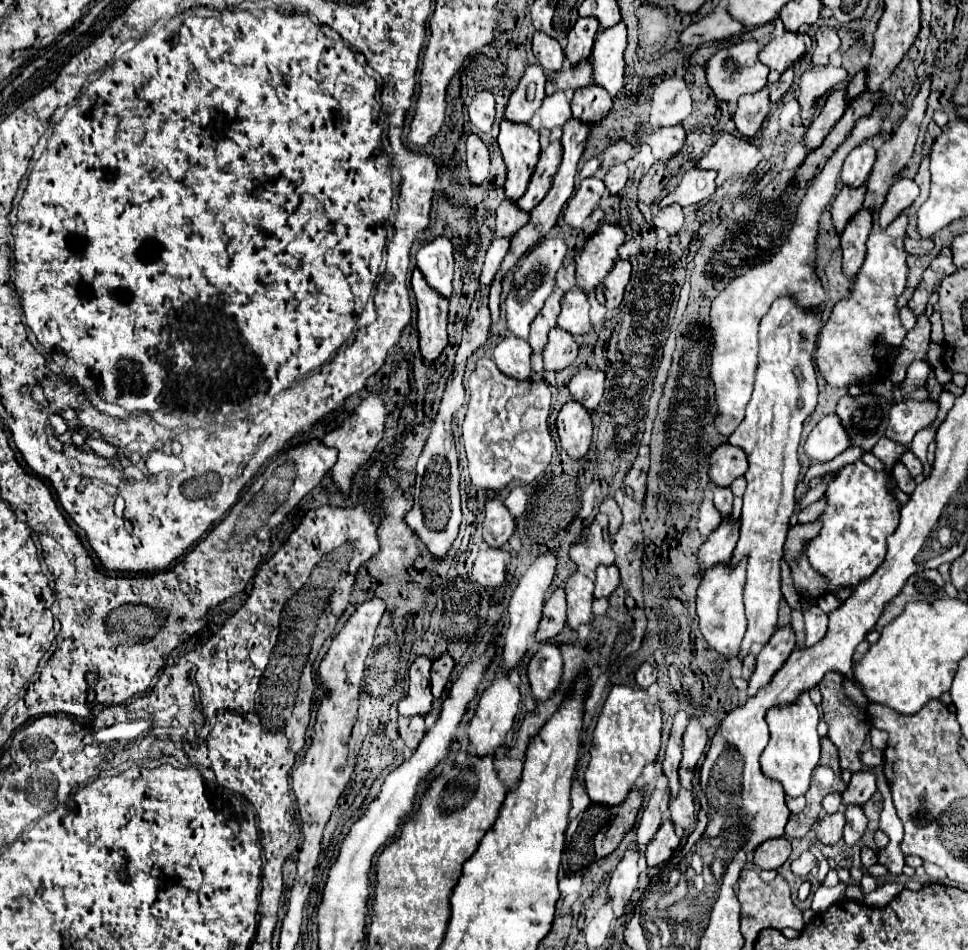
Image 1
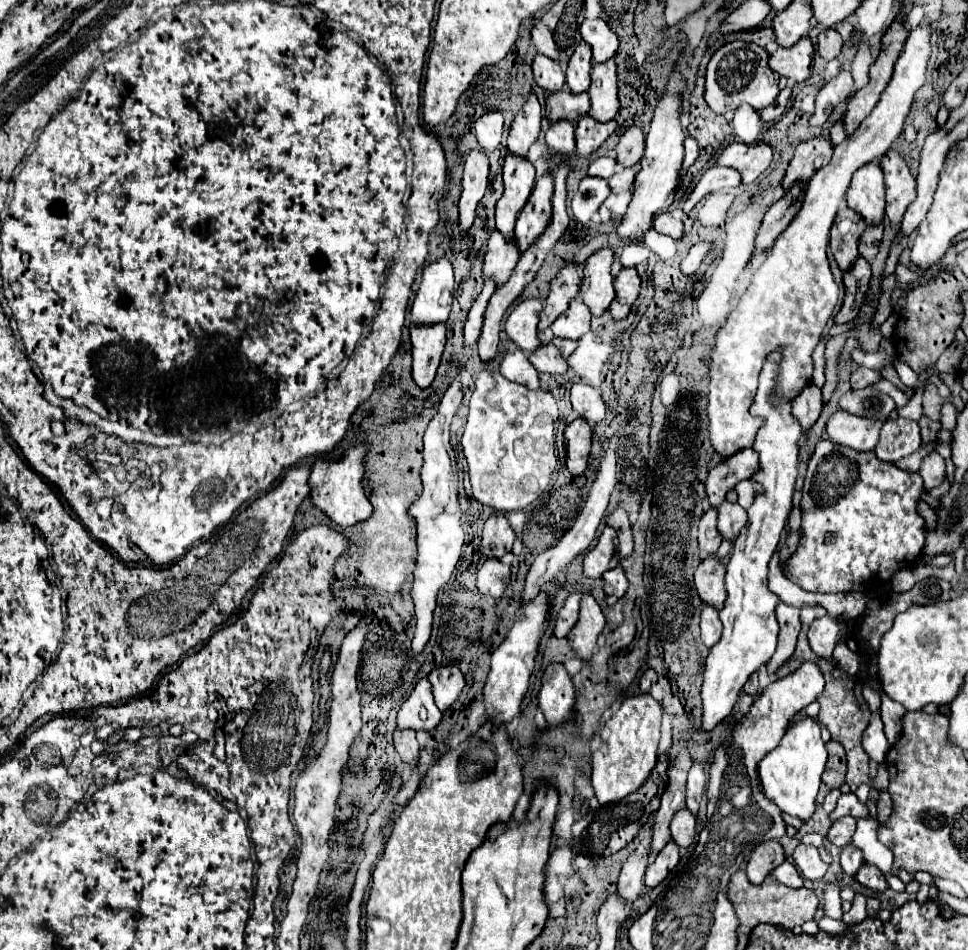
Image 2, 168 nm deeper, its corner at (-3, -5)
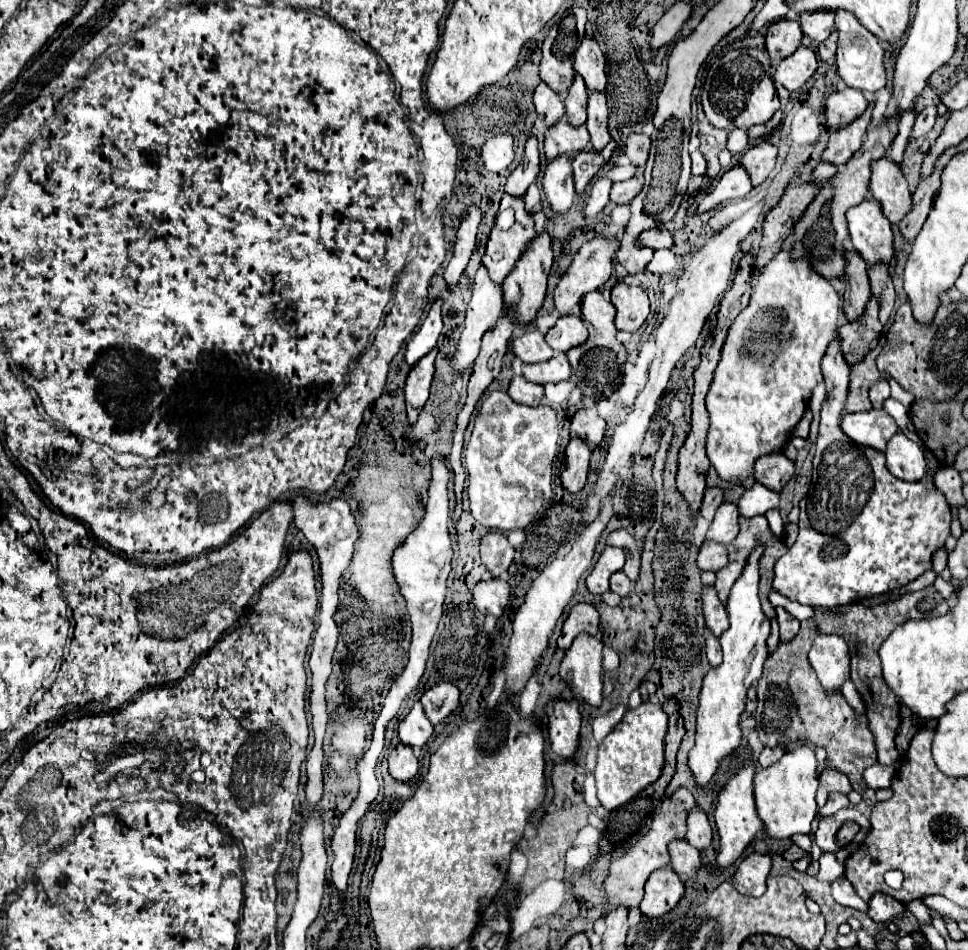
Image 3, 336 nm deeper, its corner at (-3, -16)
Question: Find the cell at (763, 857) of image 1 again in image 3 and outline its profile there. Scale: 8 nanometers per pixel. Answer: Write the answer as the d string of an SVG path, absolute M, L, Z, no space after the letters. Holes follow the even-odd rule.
M750 854L742 860L734 876L730 878L732 886L744 896L762 896L766 892L766 876L770 872L772 860L766 854Z

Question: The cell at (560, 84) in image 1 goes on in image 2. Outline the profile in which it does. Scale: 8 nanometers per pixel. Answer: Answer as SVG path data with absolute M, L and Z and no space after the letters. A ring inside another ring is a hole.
M562 89L560 93L550 93L546 97L546 117L548 121L558 119L570 119L576 121L580 115L586 115L590 111L588 93L572 93L568 89Z

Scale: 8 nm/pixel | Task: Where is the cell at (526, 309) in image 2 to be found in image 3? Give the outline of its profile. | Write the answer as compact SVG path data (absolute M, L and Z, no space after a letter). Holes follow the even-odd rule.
M528 328L520 338L512 340L514 354L528 364L534 362L546 362L554 356L554 350L546 344L544 336L538 332L538 328Z

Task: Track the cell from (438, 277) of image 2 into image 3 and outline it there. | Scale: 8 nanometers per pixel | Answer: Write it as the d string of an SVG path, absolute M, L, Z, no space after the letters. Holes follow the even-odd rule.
M434 302L432 308L430 308L430 312L428 312L428 316L422 322L422 326L410 338L408 348L406 348L406 362L408 362L408 366L414 366L422 356L426 356L430 350L436 348L438 336L442 332L440 308L442 308L442 304Z

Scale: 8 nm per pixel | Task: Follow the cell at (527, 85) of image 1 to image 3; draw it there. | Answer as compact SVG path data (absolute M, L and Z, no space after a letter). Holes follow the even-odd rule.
M534 136L528 138L526 142L526 152L524 158L520 162L520 166L514 168L514 172L510 174L504 192L510 196L524 196L528 186L536 180L538 172L540 172L540 160L538 160L538 142Z

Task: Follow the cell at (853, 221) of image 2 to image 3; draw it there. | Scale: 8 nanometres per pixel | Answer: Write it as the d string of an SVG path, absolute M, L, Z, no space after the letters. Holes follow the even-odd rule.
M846 250L848 256L848 266L846 266L846 292L844 292L844 314L848 322L856 322L870 300L870 282L866 274L864 260L860 260L858 252Z

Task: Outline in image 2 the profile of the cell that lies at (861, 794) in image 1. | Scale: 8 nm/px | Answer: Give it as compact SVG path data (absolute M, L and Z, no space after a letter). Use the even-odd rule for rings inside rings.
M846 793L846 795L842 795L842 797L838 799L838 805L836 805L836 809L830 813L830 819L836 821L836 819L840 819L840 817L844 817L844 815L864 817L864 815L868 815L868 811L866 811L866 807L858 801L858 797L856 797L854 793Z

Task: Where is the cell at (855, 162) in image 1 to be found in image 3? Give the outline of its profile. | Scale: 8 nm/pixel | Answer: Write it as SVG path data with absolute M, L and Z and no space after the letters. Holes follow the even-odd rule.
M866 198L846 212L850 240L868 266L890 264L894 258L894 232L880 210L880 202Z

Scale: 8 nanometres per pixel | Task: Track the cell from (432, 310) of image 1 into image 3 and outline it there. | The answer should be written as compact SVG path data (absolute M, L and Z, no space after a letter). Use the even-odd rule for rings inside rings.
M438 350L428 352L424 358L420 358L416 362L416 366L410 370L404 392L406 392L406 414L408 414L408 422L410 426L414 426L418 412L422 410L422 406L428 400L428 390L432 384L432 376L434 376L434 358L436 358Z

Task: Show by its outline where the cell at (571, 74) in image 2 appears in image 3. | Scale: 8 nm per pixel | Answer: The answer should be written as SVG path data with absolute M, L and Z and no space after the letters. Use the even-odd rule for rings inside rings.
M576 76L566 96L566 118L572 126L582 126L586 122L586 100L588 100L586 84L580 76Z

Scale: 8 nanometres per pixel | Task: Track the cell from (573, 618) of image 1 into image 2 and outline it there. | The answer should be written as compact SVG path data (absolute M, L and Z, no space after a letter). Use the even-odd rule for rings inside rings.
M592 593L582 595L580 619L572 627L572 631L568 633L570 647L574 649L574 653L580 659L590 659L592 657L592 651L596 647L596 639L602 633L604 625L606 625L604 613L602 613L600 605L596 603L596 599L592 597Z

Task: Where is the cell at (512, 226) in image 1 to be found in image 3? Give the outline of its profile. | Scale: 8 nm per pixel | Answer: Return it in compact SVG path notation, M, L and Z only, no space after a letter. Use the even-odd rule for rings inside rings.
M480 268L474 278L472 298L466 306L464 330L458 340L458 348L452 356L452 366L456 372L464 372L474 364L480 352L480 342L484 332L496 324L502 312L502 286L488 278L488 272Z

